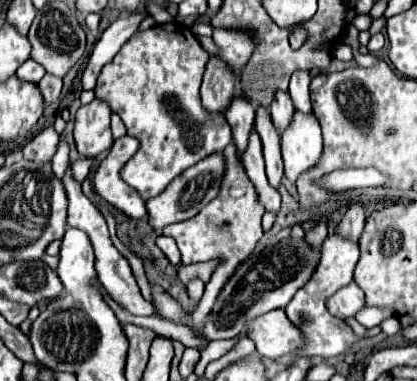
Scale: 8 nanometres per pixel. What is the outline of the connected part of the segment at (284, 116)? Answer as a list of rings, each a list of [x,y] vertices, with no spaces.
[[[277,92],[275,98],[273,98],[273,106],[269,106],[269,112],[271,112],[271,118],[273,118],[273,124],[277,126],[277,130],[285,130],[285,126],[289,124],[289,118],[293,116],[293,102],[291,102],[291,96],[289,92]]]

